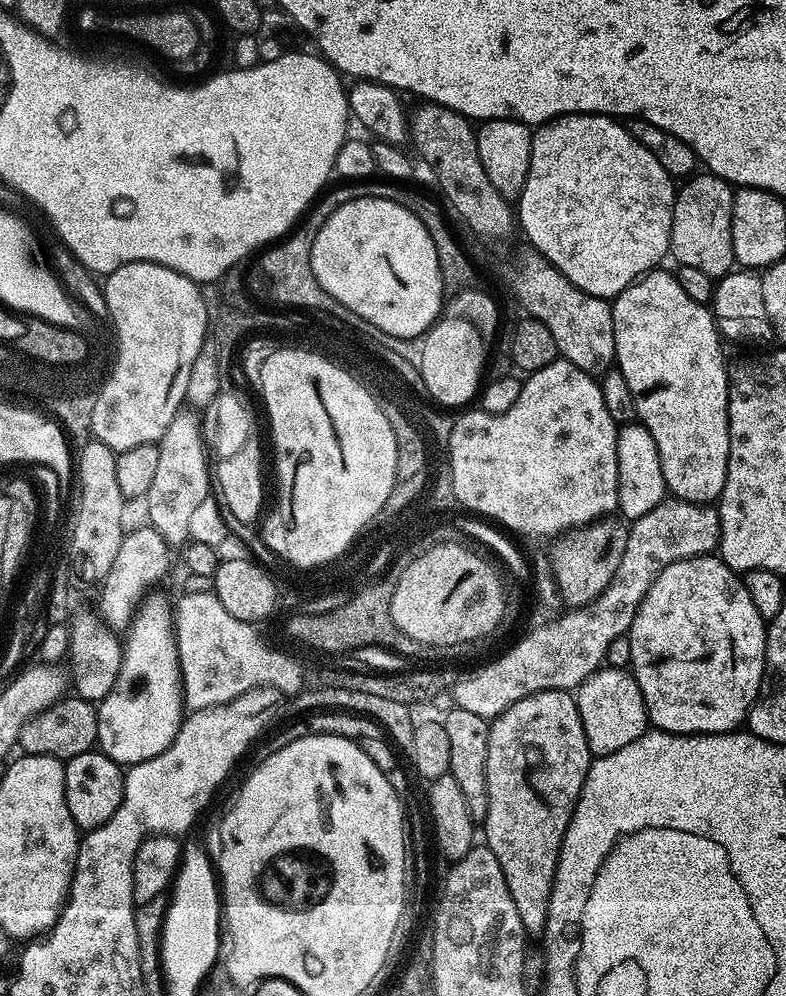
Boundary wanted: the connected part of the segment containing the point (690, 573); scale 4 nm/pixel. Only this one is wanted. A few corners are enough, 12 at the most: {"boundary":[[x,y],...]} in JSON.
{"boundary":[[719,555],[674,562],[626,634],[648,723],[735,732],[768,630]]}

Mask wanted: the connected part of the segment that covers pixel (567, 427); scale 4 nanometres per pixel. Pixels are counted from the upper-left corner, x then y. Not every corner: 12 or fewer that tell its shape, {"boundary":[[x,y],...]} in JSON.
{"boundary":[[558,358],[461,411],[455,503],[544,540],[617,511],[618,426]]}

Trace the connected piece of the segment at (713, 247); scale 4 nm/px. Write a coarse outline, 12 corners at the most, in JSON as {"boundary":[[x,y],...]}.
{"boundary":[[733,185],[677,187],[668,250],[677,265],[733,271]]}

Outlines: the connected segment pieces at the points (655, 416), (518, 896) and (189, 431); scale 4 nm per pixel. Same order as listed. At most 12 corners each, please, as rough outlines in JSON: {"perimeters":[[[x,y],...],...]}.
{"perimeters":[[[679,275],[611,301],[615,367],[677,500],[719,501],[728,369]],[[575,695],[489,723],[483,843],[529,937],[594,759]],[[176,413],[158,442],[147,523],[169,546],[208,496],[202,424]]]}

